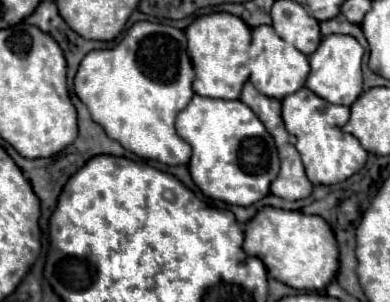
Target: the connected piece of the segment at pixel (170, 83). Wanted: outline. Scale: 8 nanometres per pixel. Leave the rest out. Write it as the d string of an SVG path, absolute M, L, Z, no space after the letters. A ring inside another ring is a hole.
M138 21L126 31L124 39L116 47L90 51L82 59L82 65L78 67L78 73L74 77L74 91L78 99L88 107L92 119L106 131L110 139L120 141L124 149L132 151L142 159L160 161L164 165L188 165L190 145L178 137L174 121L176 115L194 97L192 81L194 81L194 69L186 51L184 31L162 23Z

